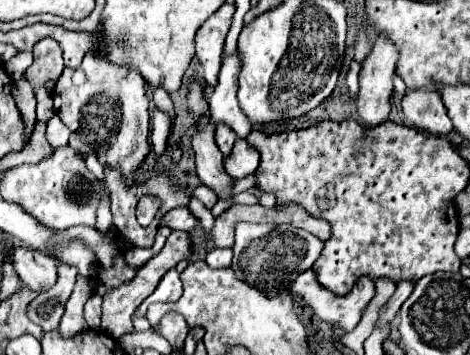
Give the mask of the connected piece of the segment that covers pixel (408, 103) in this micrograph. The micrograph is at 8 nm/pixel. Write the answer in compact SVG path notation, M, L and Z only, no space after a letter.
M432 88L412 90L402 98L402 110L406 118L426 134L446 136L452 130L452 122L446 114L442 98Z

